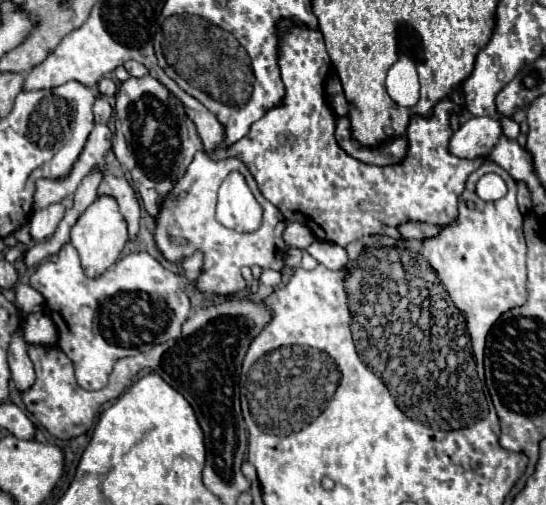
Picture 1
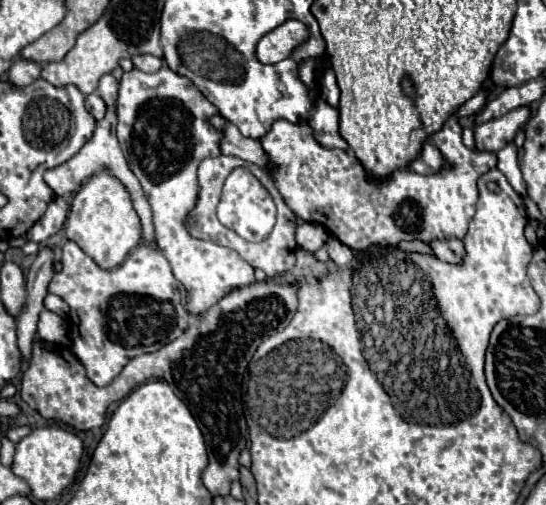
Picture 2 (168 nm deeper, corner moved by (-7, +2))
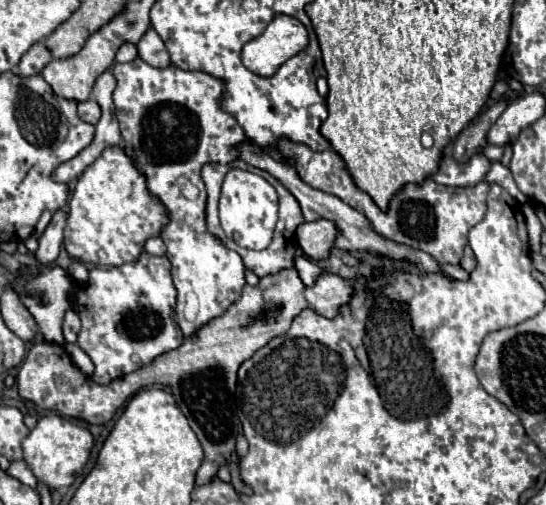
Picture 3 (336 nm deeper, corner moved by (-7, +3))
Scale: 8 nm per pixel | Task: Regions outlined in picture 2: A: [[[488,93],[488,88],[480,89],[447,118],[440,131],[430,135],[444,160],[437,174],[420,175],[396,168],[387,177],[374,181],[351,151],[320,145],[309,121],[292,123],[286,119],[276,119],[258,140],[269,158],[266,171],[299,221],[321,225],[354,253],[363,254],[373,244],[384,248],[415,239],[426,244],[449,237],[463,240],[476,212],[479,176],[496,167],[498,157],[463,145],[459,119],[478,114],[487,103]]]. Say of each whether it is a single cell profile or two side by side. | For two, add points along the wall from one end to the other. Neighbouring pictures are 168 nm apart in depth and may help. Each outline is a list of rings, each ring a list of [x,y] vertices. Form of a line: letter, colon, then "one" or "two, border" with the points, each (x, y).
A: one

